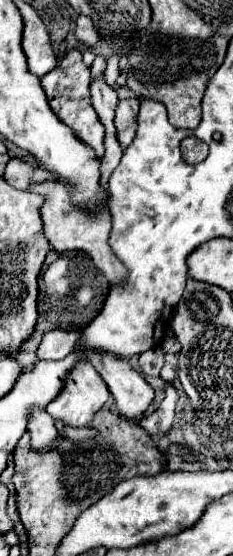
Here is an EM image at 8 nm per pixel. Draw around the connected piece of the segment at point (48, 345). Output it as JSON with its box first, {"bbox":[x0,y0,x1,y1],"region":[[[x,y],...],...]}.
{"bbox":[37,331,79,359],"region":[[[47,331],[37,349],[39,359],[63,359],[69,355],[79,339],[77,331]]]}

